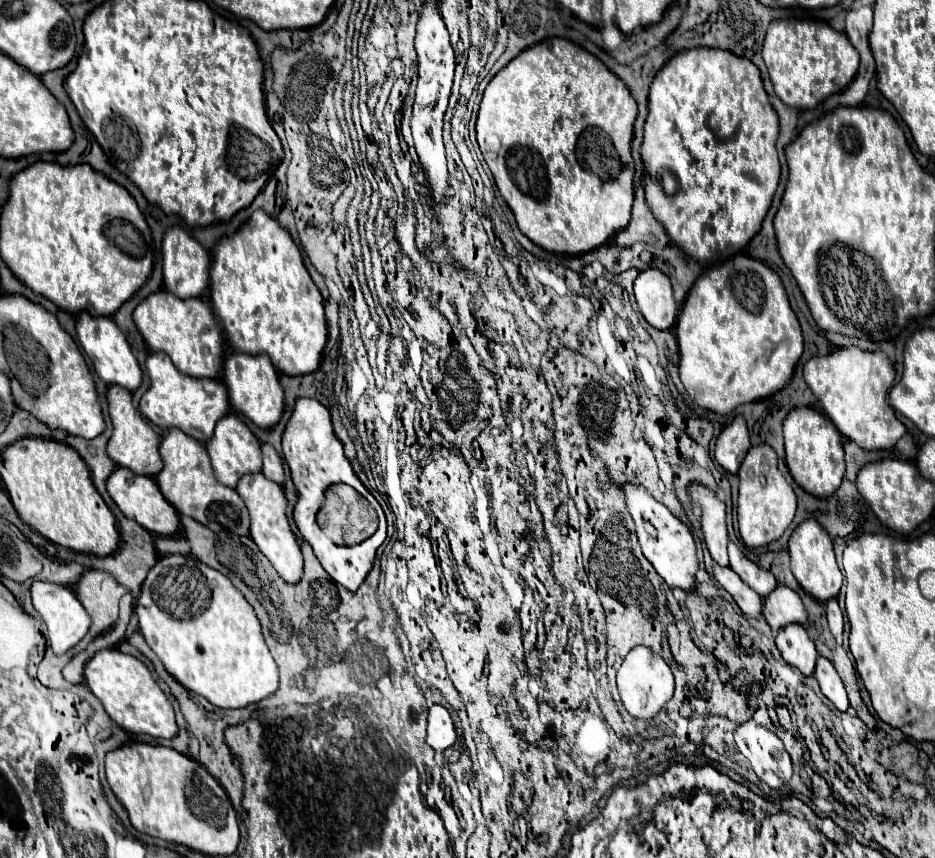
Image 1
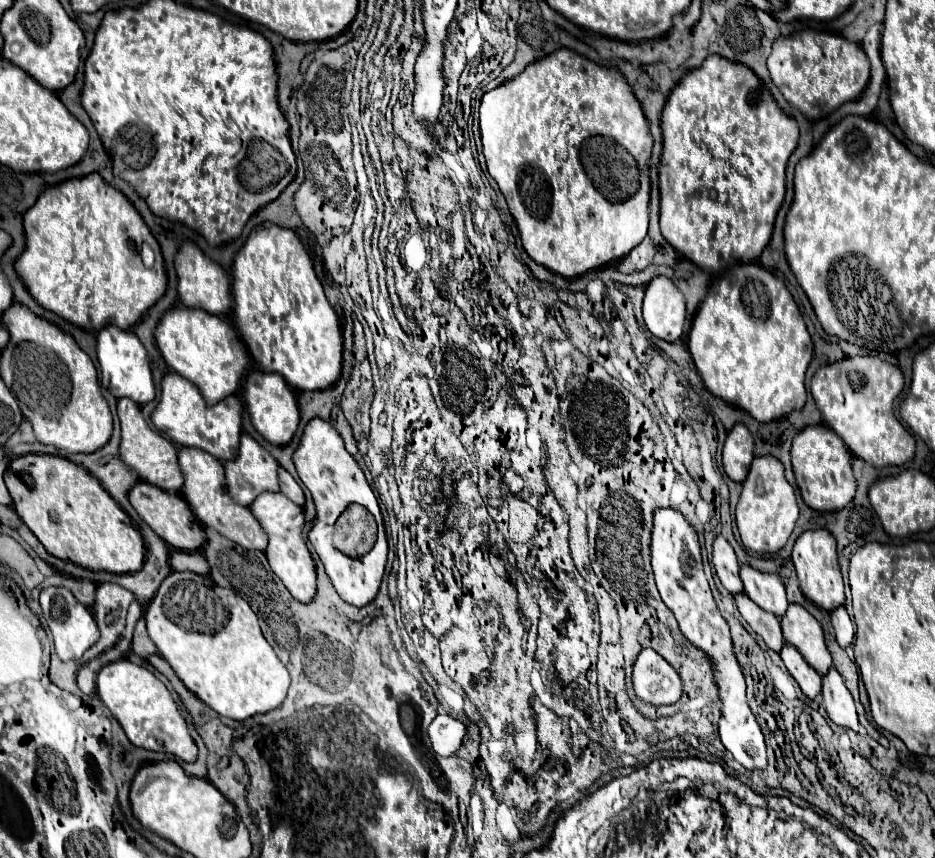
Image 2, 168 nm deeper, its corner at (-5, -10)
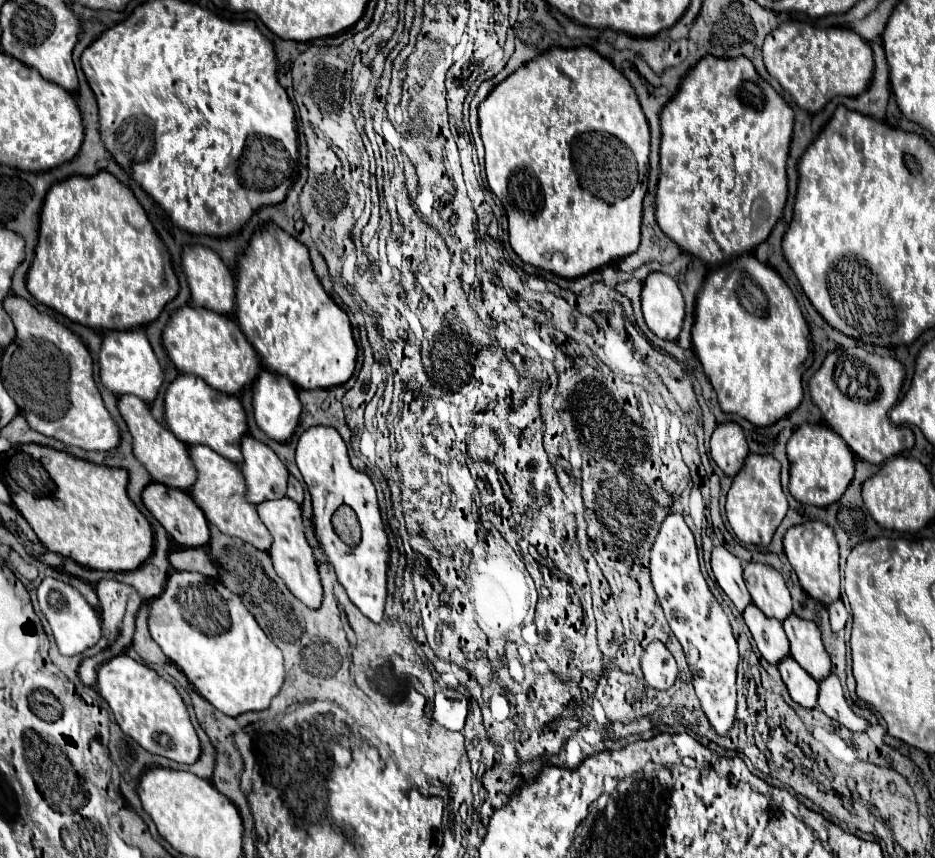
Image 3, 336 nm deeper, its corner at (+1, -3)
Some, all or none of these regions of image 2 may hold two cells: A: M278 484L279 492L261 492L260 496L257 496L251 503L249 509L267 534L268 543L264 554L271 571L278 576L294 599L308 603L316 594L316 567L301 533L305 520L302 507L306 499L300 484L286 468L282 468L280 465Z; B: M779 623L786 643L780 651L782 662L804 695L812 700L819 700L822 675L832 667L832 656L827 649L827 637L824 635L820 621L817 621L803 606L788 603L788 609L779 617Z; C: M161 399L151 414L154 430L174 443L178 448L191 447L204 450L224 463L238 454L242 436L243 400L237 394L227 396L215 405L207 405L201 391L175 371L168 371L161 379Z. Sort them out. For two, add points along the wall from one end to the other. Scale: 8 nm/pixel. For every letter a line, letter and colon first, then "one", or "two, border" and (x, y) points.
A: two, border (279, 491), (290, 499), (301, 507)
B: two, border (786, 643), (790, 643), (821, 675)
C: one

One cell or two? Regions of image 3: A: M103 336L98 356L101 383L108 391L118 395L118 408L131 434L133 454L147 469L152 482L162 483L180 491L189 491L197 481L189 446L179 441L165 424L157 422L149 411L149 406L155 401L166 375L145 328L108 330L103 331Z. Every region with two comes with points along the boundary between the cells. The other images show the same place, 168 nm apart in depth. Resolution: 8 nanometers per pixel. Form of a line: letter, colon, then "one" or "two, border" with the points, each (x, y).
A: two, border (118, 396), (132, 393), (149, 404)

